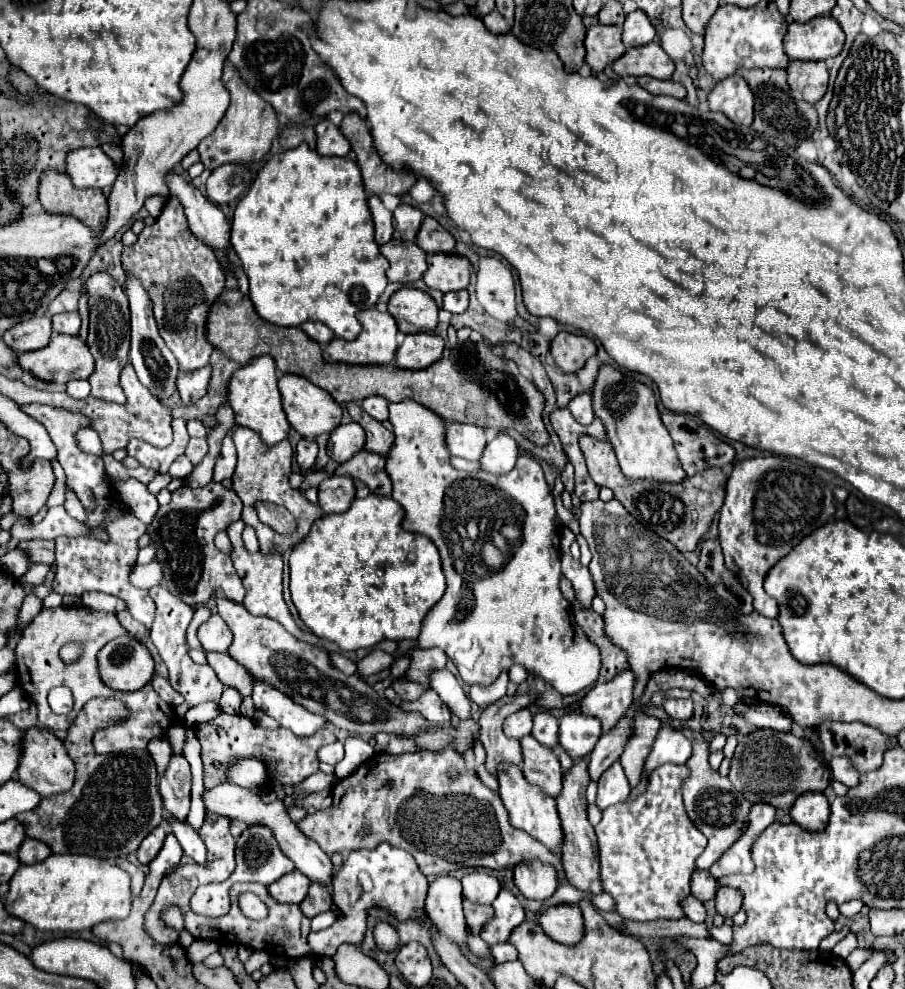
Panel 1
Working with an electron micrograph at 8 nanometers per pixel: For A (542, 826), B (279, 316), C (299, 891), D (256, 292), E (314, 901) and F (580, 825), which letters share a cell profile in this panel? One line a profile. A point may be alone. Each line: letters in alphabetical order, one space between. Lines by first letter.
A
B D
C
E
F

